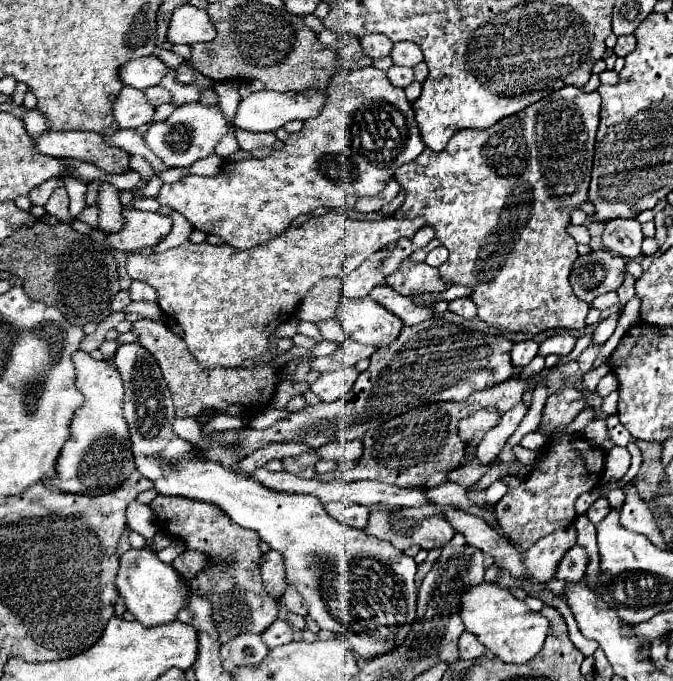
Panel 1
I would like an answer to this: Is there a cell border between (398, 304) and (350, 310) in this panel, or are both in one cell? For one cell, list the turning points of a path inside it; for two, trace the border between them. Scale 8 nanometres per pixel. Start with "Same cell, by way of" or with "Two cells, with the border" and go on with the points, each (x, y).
Two cells, with the border (370, 295), (377, 303), (380, 303), (385, 309), (399, 317), (403, 321), (404, 326)

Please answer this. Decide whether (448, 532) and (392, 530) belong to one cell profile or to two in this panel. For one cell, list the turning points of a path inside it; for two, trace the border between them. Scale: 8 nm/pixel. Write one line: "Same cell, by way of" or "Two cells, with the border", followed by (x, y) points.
Same cell, by way of (438, 528), (417, 527)

